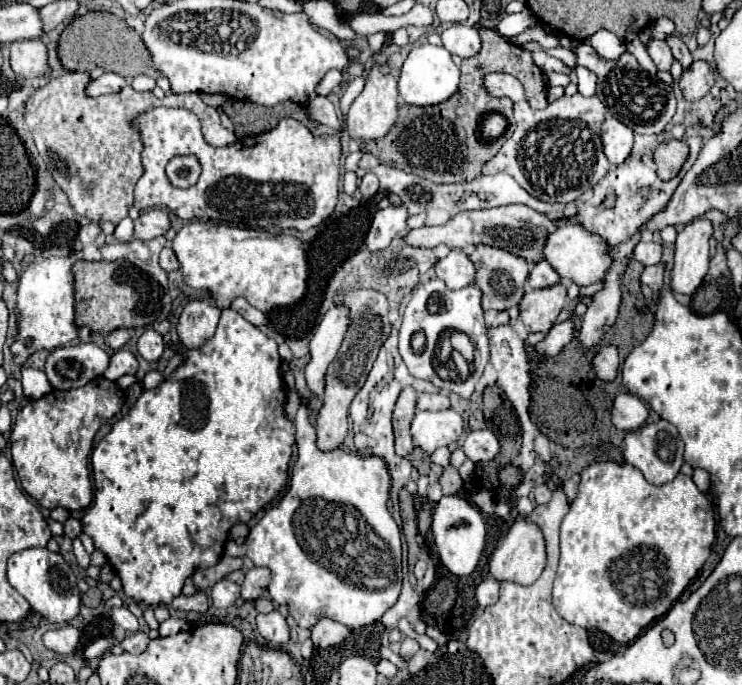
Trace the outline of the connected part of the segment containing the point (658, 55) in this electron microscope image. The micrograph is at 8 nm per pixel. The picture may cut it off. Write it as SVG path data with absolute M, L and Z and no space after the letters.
M651 39L649 45L647 45L647 51L649 51L649 55L655 61L659 71L669 71L671 69L671 63L675 61L675 57L673 57L673 53L671 53L671 49L665 41Z

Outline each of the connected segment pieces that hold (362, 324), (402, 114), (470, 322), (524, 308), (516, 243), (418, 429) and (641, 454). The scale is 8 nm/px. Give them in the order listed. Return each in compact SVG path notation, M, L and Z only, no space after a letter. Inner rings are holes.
M361 289L361 291L341 291L335 299L335 303L343 303L349 307L351 311L351 327L343 339L343 345L337 353L337 357L333 359L333 363L327 369L327 387L325 387L325 395L323 395L323 407L317 415L317 447L321 451L333 451L337 449L347 435L349 423L347 423L347 415L349 415L349 405L353 401L353 397L357 395L357 391L361 389L361 385L365 383L375 357L379 353L379 347L385 343L385 339L389 337L391 325L387 319L389 313L389 301L383 293L377 293L373 289Z
M481 29L481 39L483 39L483 49L475 55L475 57L469 57L469 59L463 59L461 63L461 85L459 85L459 91L439 103L439 105L431 105L431 107L413 107L413 105L407 105L407 103L401 103L399 105L399 119L395 121L393 129L389 129L389 133L383 137L383 139L377 139L377 141L369 141L363 151L369 151L373 153L381 163L387 163L395 169L401 169L401 171L407 171L407 173L413 173L413 175L419 175L419 177L425 177L429 181L435 181L435 183L461 183L461 181L469 181L469 179L475 179L481 175L481 167L485 161L489 161L501 147L501 143L505 139L509 139L509 133L513 133L513 119L507 117L507 129L505 133L495 139L495 141L481 141L481 135L479 135L479 121L485 113L501 113L505 111L505 107L491 107L489 101L487 101L487 93L485 93L485 87L483 87L483 75L489 73L489 71L503 71L503 73L511 73L515 75L523 87L525 87L525 93L527 93L527 101L533 109L545 109L549 105L547 101L547 83L545 83L545 75L543 71L535 65L533 57L529 51L525 51L523 47L517 47L513 43L509 43L509 39L505 39L503 35L499 35L497 31L493 29Z
M433 277L433 279L427 279L425 283L421 283L417 287L417 291L413 293L407 309L405 309L405 315L403 315L403 325L401 325L401 331L399 331L399 353L405 361L405 365L409 367L411 375L413 377L419 377L419 379L427 379L431 381L435 387L439 389L445 389L445 391L451 391L451 393L457 393L461 397L471 397L473 389L475 389L475 383L477 379L481 377L487 361L489 361L490 355L490 343L487 334L487 327L485 327L485 321L483 321L483 309L481 309L481 289L477 289L477 285L469 285L469 287L463 287L463 289L447 289L447 285L439 279L439 277ZM445 329L453 329L453 331L463 331L465 335L469 335L469 339L475 343L475 359L473 359L473 373L461 381L461 383L449 383L449 381L443 381L437 377L433 365L431 365L431 357L433 357L433 349L437 347L437 339L439 335L445 331ZM421 331L425 333L425 347L421 353L415 353L413 347L411 347L411 337Z
M557 283L549 289L527 291L519 305L525 329L529 333L547 333L557 321L557 315L561 313L565 303L567 295L563 283Z
M505 205L495 209L481 209L481 211L465 211L451 217L441 227L419 227L413 229L405 241L413 247L437 247L441 243L455 247L455 249L469 249L477 245L493 245L497 249L505 249L517 257L527 259L527 263L535 265L543 259L545 237L557 229L557 221L545 213L537 213L527 205Z
M453 409L417 411L411 423L413 445L427 453L455 443L463 433L463 417Z
M661 419L657 423L649 423L635 431L629 431L623 439L623 457L625 457L625 463L637 467L649 483L663 485L673 481L673 477L679 473L683 465L683 441L677 433L677 427Z

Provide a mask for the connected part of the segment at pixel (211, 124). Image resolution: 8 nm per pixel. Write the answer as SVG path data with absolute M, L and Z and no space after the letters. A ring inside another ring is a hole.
M81 71L57 77L45 87L37 89L25 107L27 127L49 173L69 197L75 213L87 217L89 221L119 223L123 217L127 217L127 211L133 205L135 183L145 171L141 163L141 133L137 133L135 127L135 119L141 113L159 105L185 107L199 117L203 137L209 145L219 147L237 141L235 133L221 125L219 111L205 105L197 93L167 95L165 99L157 99L153 93L137 93L133 87L125 87L115 95L89 97L85 95L89 81L91 79ZM85 181L93 181L93 189L89 193L85 193L81 187Z

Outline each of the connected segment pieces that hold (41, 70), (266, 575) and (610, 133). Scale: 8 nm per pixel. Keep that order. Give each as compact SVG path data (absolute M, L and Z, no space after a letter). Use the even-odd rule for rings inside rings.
M43 41L11 43L11 69L19 77L43 77L49 73L47 45Z
M253 567L251 571L247 571L245 581L241 585L241 599L255 601L263 597L269 581L271 581L271 571L267 567Z
M607 117L601 127L601 141L605 155L611 165L621 165L633 147L633 131L617 121L615 117Z

